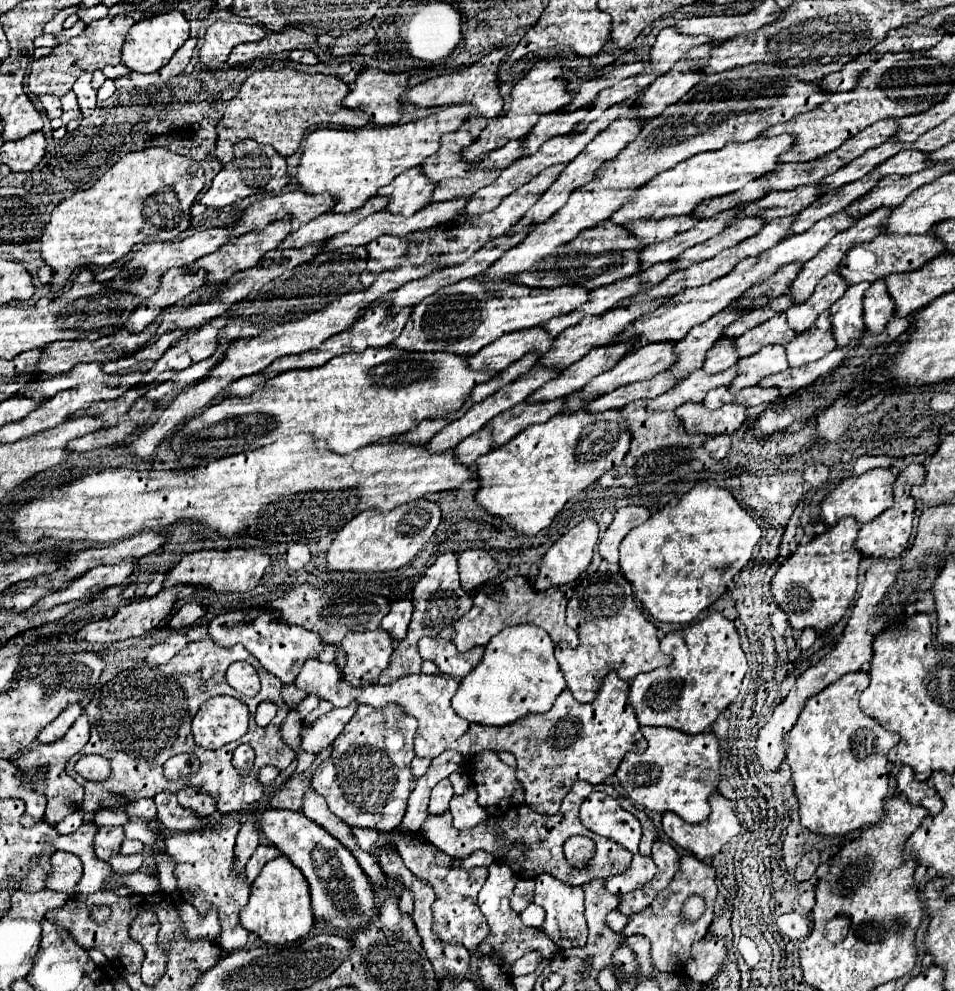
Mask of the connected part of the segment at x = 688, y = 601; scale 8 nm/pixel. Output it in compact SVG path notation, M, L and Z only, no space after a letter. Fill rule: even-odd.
M698 482L698 486L686 492L676 506L666 506L656 512L622 540L620 570L632 582L636 598L656 620L688 624L726 592L726 584L748 564L760 536L760 526L740 508L728 490Z

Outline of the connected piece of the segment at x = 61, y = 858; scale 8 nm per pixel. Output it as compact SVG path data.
M68 852L52 854L50 862L54 866L54 872L46 880L46 888L72 896L82 878L82 862Z

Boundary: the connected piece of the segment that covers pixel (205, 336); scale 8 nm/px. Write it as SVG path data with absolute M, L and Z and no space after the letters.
M226 314L212 320L210 324L198 328L194 334L188 334L186 338L178 340L176 346L172 346L150 372L144 374L144 382L152 384L160 372L166 370L184 370L190 364L196 364L200 360L210 358L218 348L218 330L226 324Z

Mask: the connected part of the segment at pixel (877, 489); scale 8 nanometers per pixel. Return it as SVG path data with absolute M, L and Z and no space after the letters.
M874 468L874 470L868 470L862 476L846 478L822 502L822 506L820 506L820 518L824 520L826 526L838 524L838 520L844 518L844 516L854 516L860 524L872 522L878 514L882 514L884 510L888 510L892 506L892 484L894 482L896 482L896 474L890 468Z

